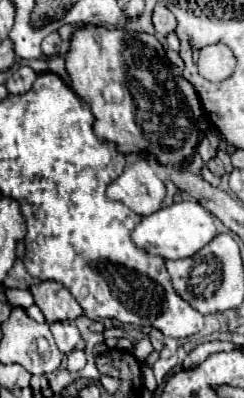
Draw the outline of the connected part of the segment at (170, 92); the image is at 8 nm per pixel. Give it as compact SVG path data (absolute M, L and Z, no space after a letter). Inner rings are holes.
M83 25L69 41L65 65L73 91L95 115L93 129L99 139L113 141L123 153L149 151L165 165L177 165L195 153L203 113L199 95L189 81L177 81L173 65L155 35L121 27ZM111 81L121 83L125 89L121 103L107 103L103 99L103 89Z

